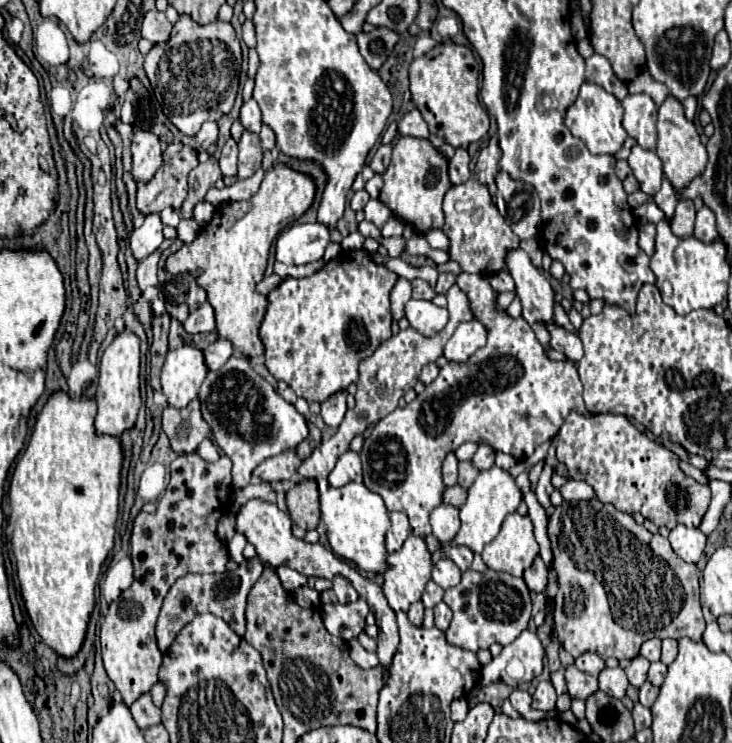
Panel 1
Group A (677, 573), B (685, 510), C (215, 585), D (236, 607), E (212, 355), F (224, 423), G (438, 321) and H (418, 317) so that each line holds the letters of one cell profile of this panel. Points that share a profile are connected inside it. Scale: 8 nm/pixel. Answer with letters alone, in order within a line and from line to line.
A
B
C D
E
F
G H

